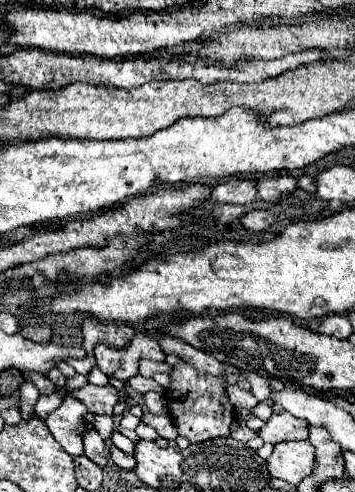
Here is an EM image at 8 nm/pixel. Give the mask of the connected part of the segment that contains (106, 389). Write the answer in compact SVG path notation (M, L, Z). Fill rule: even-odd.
M85 384L79 390L71 392L75 398L79 398L91 414L111 414L113 406L117 402L131 402L131 396L125 390L115 390L113 386L93 386Z

